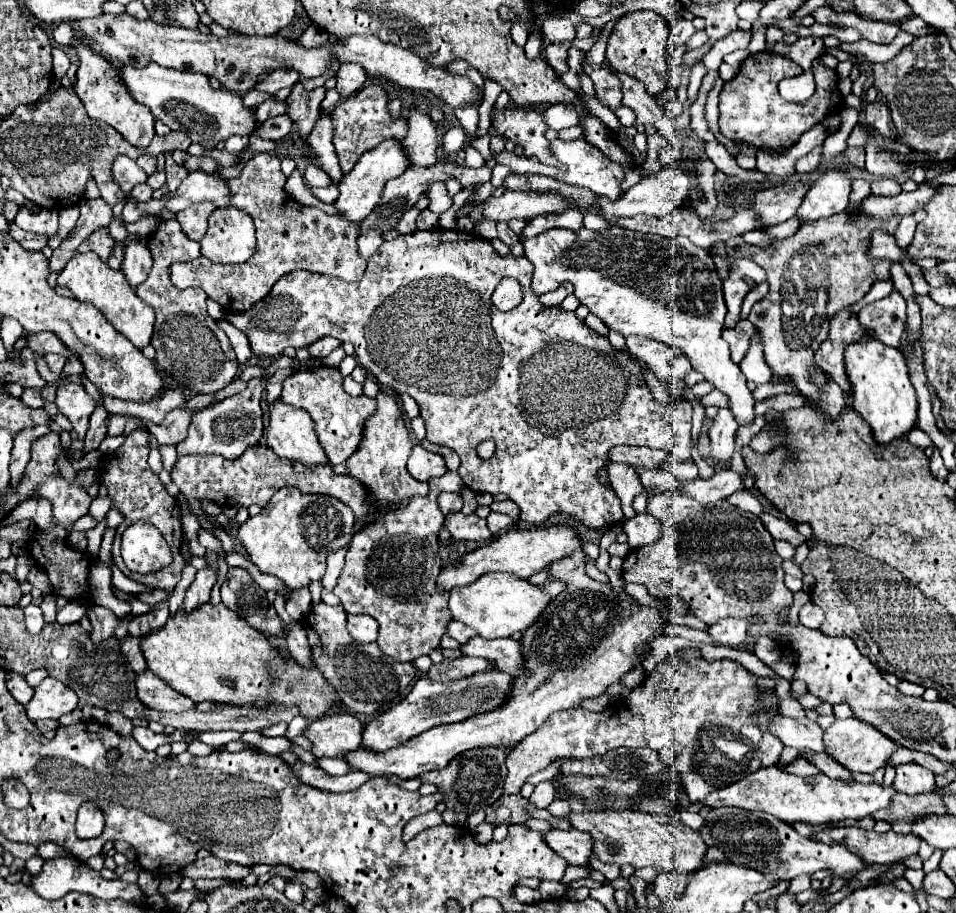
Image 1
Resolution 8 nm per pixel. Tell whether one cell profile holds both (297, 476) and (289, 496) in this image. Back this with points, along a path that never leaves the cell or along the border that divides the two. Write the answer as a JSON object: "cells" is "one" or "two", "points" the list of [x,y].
{"cells":"two","points":[[262,508],[269,504],[269,501],[279,489],[283,487],[296,487],[303,493],[330,495],[340,499],[351,507],[356,518]]}

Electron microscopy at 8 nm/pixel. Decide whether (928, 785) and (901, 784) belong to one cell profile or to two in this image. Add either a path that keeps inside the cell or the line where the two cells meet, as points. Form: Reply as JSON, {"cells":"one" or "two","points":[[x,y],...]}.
{"cells":"one","points":[[914,783]]}

